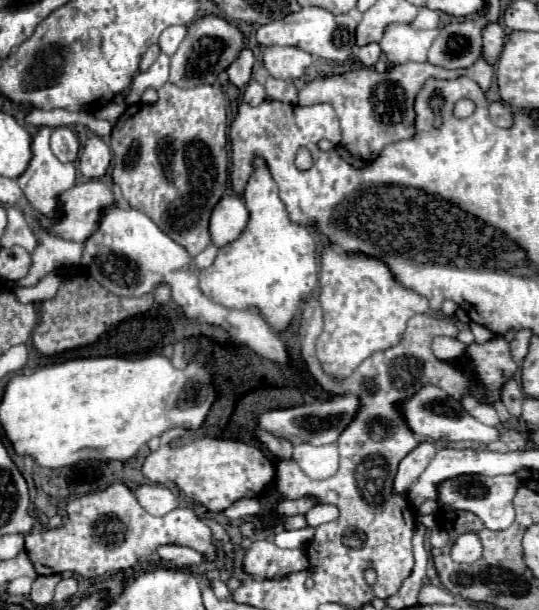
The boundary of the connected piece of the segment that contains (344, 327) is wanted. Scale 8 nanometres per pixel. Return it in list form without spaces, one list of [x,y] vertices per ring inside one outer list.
[[[332,246],[322,254],[320,304],[324,310],[324,330],[316,342],[316,356],[322,370],[338,382],[350,378],[370,354],[396,346],[404,334],[406,322],[414,314],[430,310],[428,300],[402,288],[384,262],[364,254],[340,256]]]

